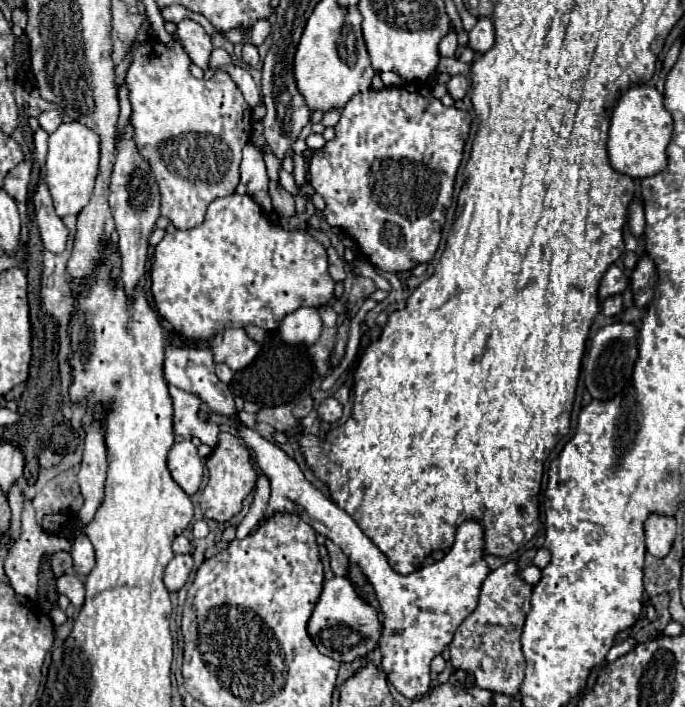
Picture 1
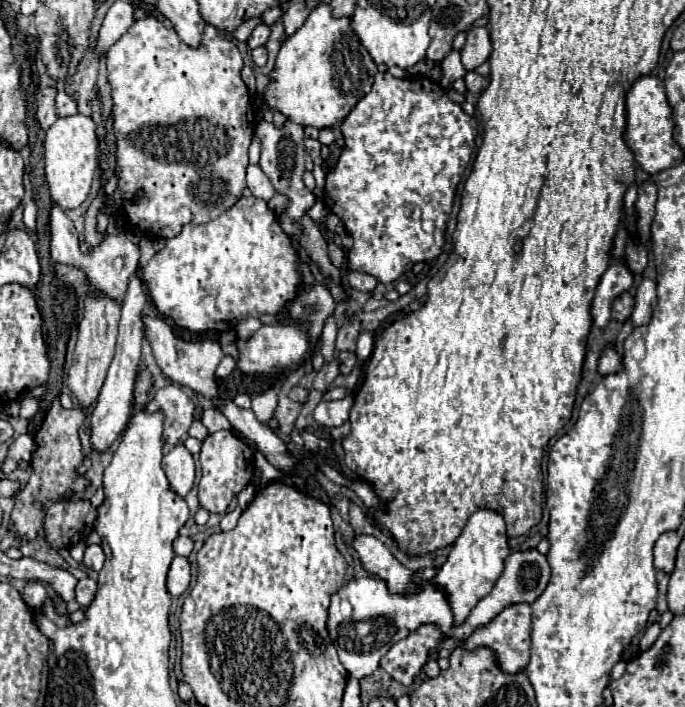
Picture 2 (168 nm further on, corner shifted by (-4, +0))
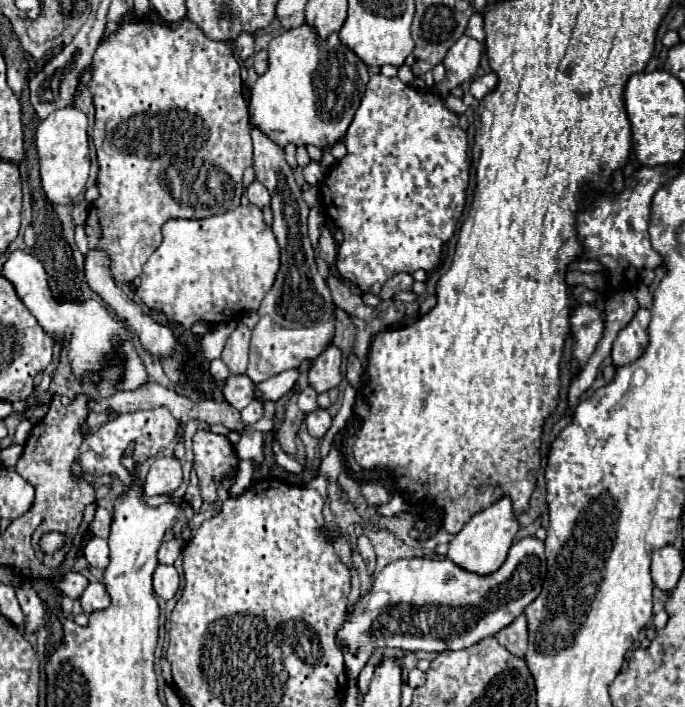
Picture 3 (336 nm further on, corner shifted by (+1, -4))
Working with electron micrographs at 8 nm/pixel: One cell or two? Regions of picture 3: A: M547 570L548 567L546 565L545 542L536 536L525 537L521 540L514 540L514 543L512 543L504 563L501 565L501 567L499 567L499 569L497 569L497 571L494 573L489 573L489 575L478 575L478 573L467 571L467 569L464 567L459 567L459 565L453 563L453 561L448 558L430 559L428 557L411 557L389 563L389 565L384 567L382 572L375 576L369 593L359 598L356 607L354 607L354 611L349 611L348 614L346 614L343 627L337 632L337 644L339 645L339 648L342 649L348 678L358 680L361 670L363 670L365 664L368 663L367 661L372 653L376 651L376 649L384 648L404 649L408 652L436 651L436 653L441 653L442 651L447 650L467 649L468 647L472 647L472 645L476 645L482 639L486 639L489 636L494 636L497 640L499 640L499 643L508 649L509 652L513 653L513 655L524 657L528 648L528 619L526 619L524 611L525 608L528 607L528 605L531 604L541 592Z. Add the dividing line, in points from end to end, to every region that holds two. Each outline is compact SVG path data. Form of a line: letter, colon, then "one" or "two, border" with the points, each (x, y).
A: two, border (523, 614), (519, 614), (493, 635)

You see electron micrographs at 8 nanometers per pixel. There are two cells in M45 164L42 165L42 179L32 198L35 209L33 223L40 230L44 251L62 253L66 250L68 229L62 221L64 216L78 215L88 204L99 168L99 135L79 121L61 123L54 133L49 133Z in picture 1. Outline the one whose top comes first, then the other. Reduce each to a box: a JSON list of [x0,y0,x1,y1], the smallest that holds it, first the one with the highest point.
[[42,121,99,218],[31,179,69,253]]

